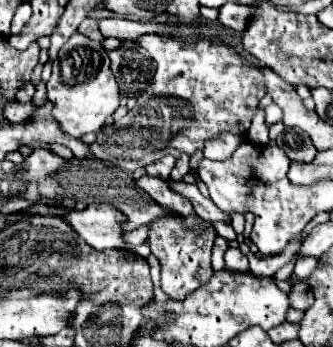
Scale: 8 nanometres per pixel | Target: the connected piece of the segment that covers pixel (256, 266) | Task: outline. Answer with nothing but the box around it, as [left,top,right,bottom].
[239,235,301,277]

